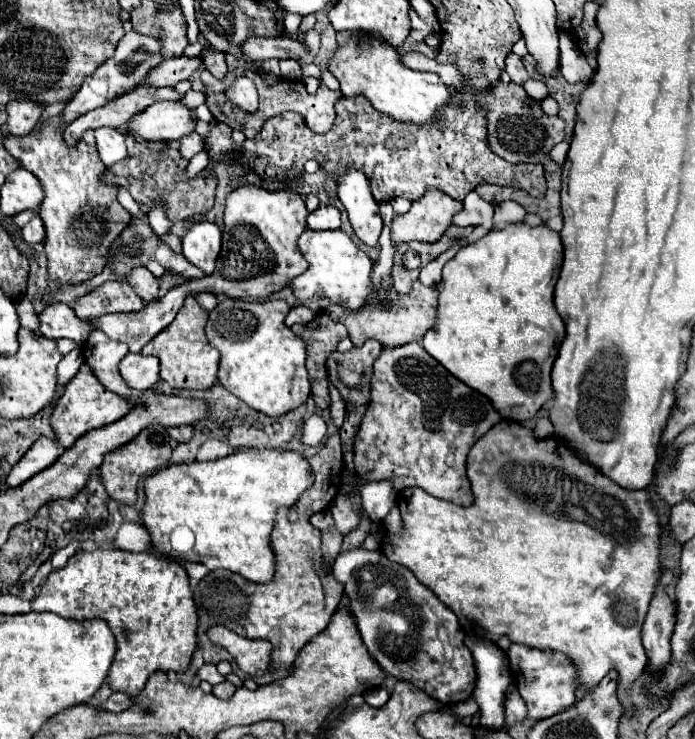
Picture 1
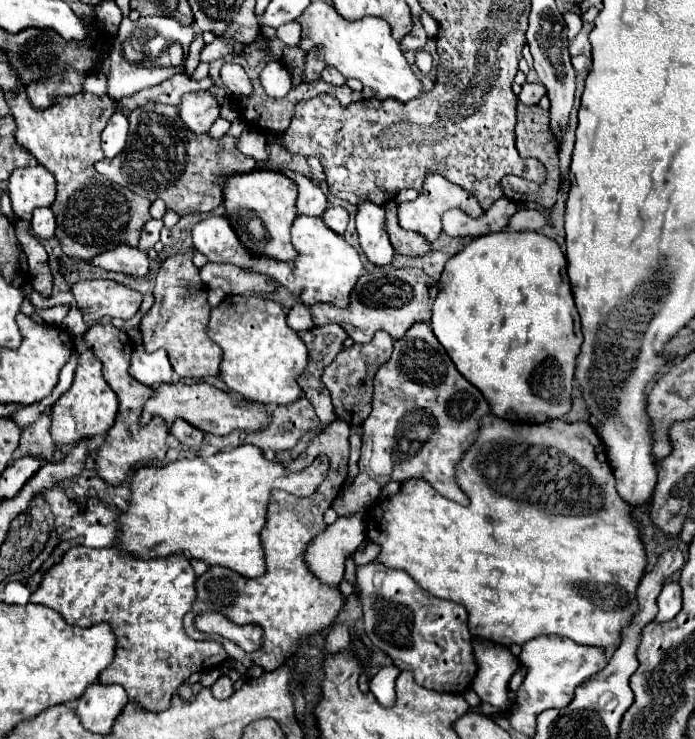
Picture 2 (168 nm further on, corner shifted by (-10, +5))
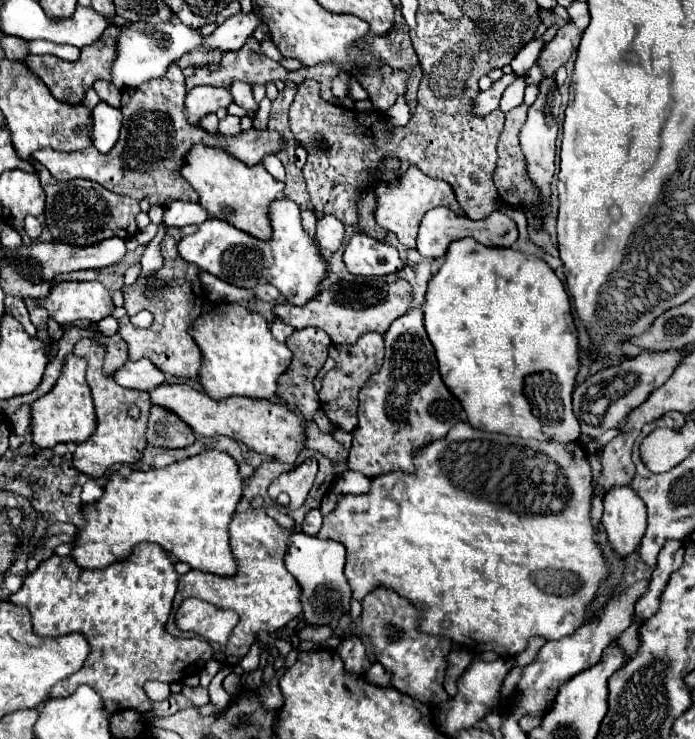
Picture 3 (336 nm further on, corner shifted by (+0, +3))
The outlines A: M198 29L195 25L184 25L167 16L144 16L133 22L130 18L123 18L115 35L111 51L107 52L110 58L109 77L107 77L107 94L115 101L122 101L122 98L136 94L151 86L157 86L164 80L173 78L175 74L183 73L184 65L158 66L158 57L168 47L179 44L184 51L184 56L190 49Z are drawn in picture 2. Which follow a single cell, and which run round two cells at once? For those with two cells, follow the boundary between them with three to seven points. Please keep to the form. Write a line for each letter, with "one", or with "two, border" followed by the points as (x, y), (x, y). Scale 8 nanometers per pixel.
A: one

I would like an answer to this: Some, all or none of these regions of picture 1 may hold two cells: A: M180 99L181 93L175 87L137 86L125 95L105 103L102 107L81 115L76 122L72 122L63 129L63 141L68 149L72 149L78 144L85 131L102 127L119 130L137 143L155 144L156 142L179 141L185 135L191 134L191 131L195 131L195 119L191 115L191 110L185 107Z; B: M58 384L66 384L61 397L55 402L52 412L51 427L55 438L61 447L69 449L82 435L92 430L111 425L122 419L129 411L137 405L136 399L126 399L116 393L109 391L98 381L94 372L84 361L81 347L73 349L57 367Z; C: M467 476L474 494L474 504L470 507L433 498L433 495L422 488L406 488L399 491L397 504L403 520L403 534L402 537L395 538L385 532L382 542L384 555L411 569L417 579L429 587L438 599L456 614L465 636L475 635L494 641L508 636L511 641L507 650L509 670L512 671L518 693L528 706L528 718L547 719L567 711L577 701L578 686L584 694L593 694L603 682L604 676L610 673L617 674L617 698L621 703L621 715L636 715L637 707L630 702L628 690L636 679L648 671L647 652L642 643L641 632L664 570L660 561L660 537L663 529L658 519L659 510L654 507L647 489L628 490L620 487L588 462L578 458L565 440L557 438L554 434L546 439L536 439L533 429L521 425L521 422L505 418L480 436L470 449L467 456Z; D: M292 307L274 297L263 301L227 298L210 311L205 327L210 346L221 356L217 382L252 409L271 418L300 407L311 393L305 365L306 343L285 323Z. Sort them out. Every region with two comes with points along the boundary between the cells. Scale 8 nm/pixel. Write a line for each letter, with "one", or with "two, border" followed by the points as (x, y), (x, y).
A: two, border (179, 100), (154, 102), (141, 111), (137, 111), (118, 129)
B: two, border (85, 362), (75, 373), (66, 384)
C: two, border (511, 643), (522, 642), (541, 650), (561, 653), (569, 660), (575, 670), (577, 686)
D: one

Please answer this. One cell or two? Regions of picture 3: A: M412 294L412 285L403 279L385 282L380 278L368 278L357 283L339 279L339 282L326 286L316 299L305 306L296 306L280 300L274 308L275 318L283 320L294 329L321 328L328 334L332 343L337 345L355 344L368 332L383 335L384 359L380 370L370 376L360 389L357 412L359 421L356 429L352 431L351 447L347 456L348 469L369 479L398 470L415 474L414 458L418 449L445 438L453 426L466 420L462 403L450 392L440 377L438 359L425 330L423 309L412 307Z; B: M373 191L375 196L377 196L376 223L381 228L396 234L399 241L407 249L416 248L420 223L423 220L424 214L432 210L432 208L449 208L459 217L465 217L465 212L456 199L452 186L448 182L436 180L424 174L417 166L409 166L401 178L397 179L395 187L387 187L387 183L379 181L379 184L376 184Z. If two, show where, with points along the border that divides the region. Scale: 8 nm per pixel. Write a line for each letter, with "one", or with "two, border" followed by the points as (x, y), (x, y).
A: two, border (412, 308), (403, 315), (400, 315), (383, 335)
B: one

